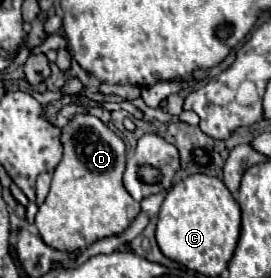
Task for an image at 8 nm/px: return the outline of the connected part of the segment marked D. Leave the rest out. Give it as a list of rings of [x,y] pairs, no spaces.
[[[76,115],[62,127],[62,143],[64,157],[52,173],[50,193],[38,209],[36,227],[48,247],[74,253],[98,239],[124,233],[140,213],[140,203],[130,197],[122,183],[126,165],[124,141],[98,117]]]

